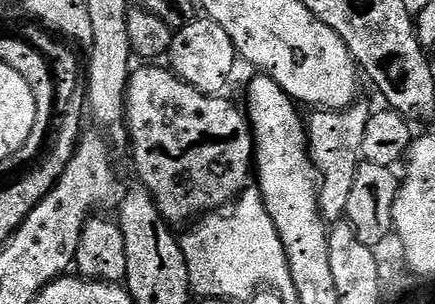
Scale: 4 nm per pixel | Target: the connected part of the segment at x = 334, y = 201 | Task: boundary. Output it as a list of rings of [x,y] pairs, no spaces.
[[[362,100],[344,106],[342,109],[319,108],[307,122],[309,149],[316,166],[319,167],[321,185],[319,187],[319,209],[328,223],[334,224],[347,213],[349,192],[353,192],[353,176],[357,176],[357,168],[363,152],[365,128],[373,113]]]

